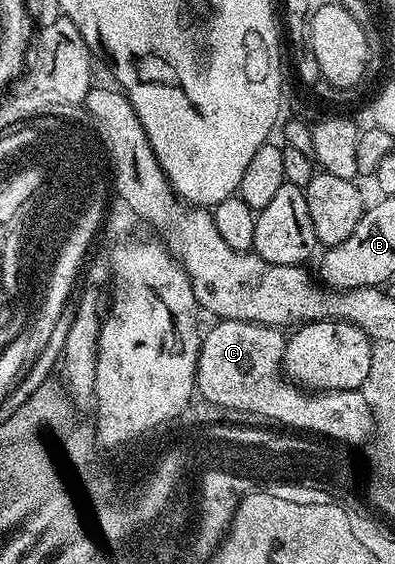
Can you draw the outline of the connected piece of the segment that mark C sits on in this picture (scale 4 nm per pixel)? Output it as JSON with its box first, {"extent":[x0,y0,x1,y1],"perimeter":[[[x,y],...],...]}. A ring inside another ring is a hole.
{"extent":[195,320,371,446],"perimeter":[[[219,320],[215,322],[215,325],[213,325],[208,332],[206,329],[205,335],[202,337],[199,345],[199,361],[197,362],[197,370],[195,371],[195,387],[198,395],[200,397],[203,395],[209,403],[216,404],[219,408],[232,408],[235,412],[252,412],[255,416],[264,416],[267,420],[276,420],[279,424],[288,424],[291,428],[287,428],[291,430],[301,430],[297,428],[304,428],[304,430],[302,430],[304,433],[314,434],[316,437],[326,438],[331,442],[342,442],[347,446],[352,446],[351,444],[357,444],[357,446],[362,445],[365,441],[367,432],[370,430],[368,427],[368,411],[371,409],[370,405],[367,404],[366,398],[363,397],[363,393],[359,390],[350,392],[349,390],[341,389],[335,391],[312,391],[294,382],[288,382],[285,379],[284,373],[281,371],[283,367],[284,343],[284,333],[280,331],[280,329],[270,328],[268,324],[254,324],[253,322],[245,322],[244,320]]]}

